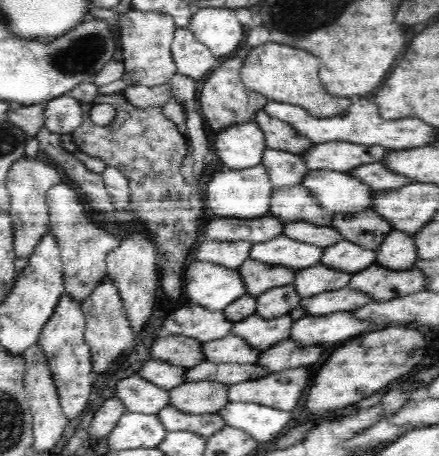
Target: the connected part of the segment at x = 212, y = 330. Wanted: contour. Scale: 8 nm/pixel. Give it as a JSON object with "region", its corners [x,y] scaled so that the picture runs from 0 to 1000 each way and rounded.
{"region":[[[424,667],[376,702],[376,724],[392,735],[431,737],[465,752],[517,737],[531,711],[531,704],[513,700],[508,680]]]}

